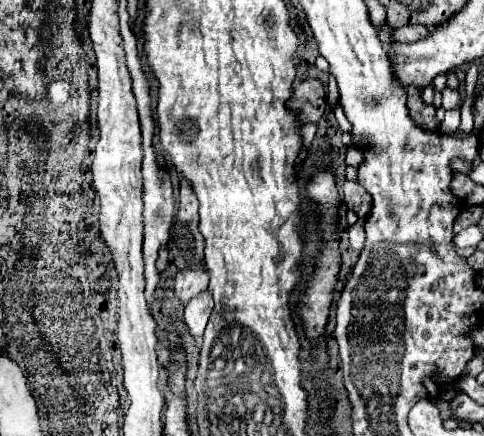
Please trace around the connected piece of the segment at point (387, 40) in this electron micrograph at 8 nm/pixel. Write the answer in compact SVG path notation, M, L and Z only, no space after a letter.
M383 23L383 25L377 29L377 35L379 35L379 41L383 43L383 47L391 47L391 43L395 41L395 39L393 39L393 33L395 33L395 29L393 29L389 23Z

